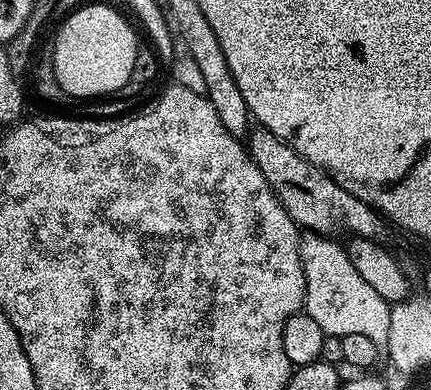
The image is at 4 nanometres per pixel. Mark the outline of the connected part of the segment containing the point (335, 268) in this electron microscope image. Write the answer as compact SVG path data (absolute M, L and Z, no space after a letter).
M309 234L301 242L300 256L302 269L306 277L306 293L304 294L303 310L329 336L339 337L346 333L359 333L370 337L370 341L384 345L390 330L392 307L378 293L374 293L371 285L362 281L358 269L350 261L347 250L340 247L335 238L327 235Z

